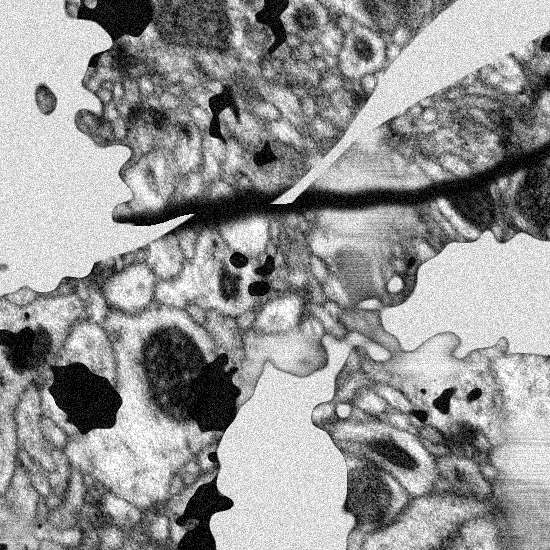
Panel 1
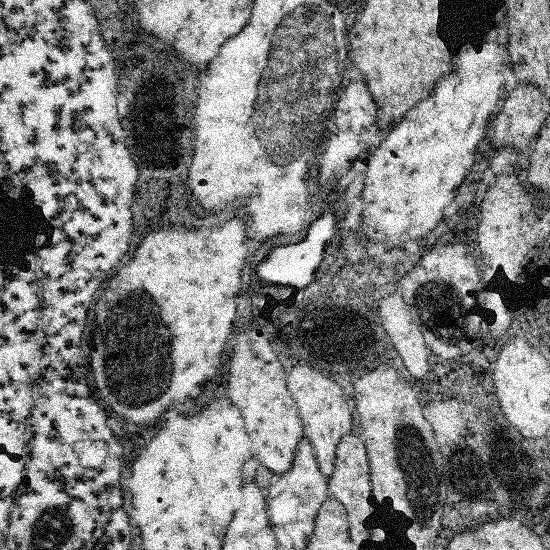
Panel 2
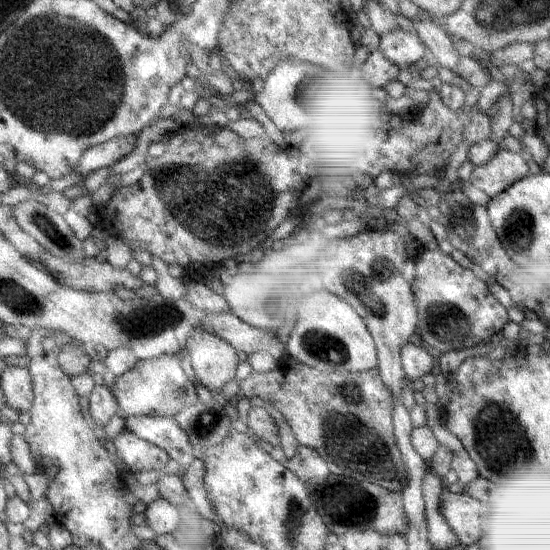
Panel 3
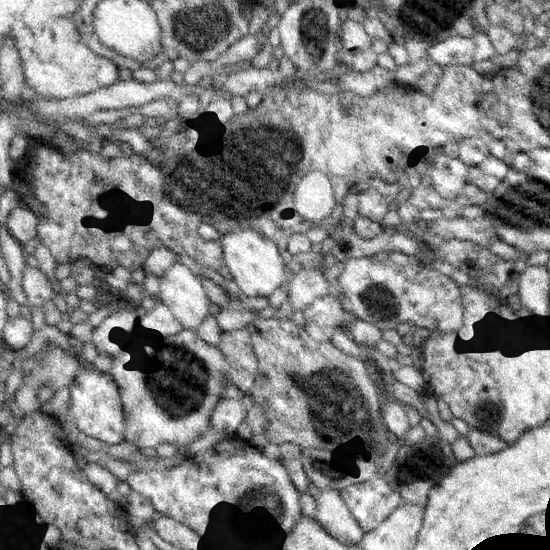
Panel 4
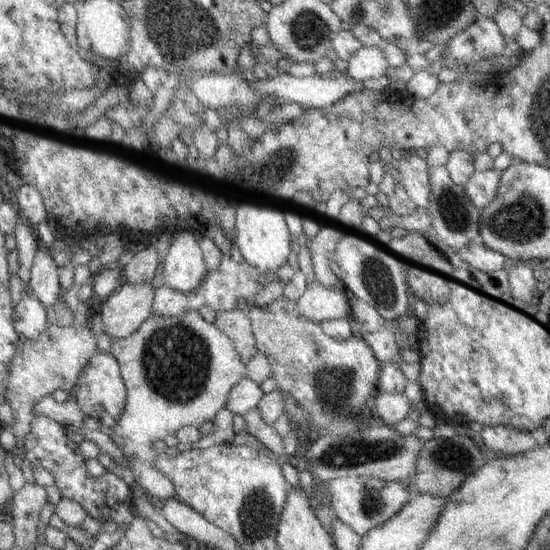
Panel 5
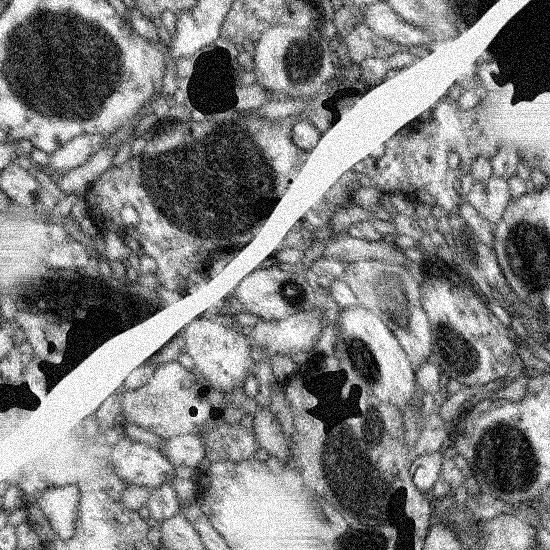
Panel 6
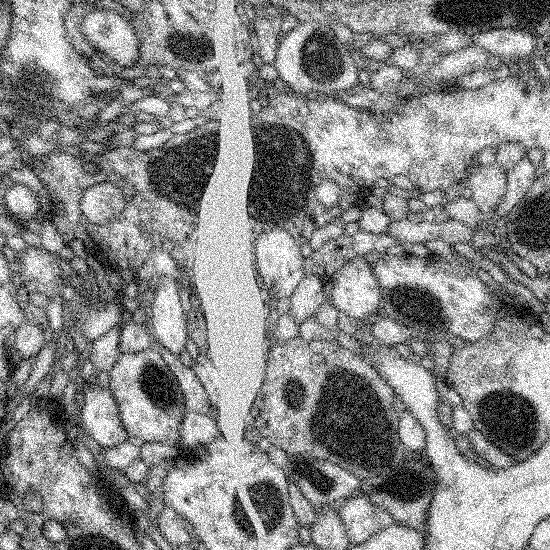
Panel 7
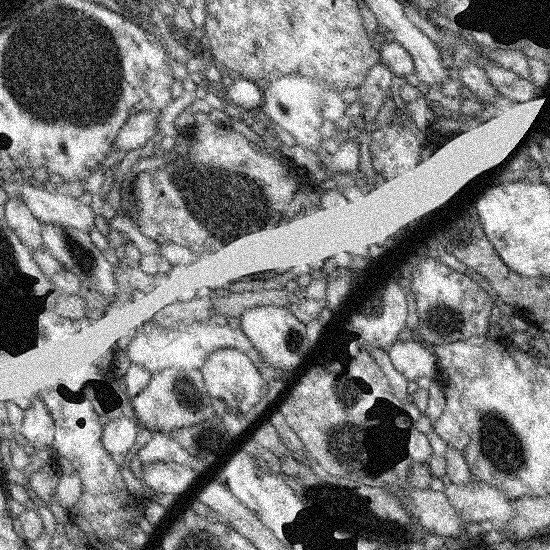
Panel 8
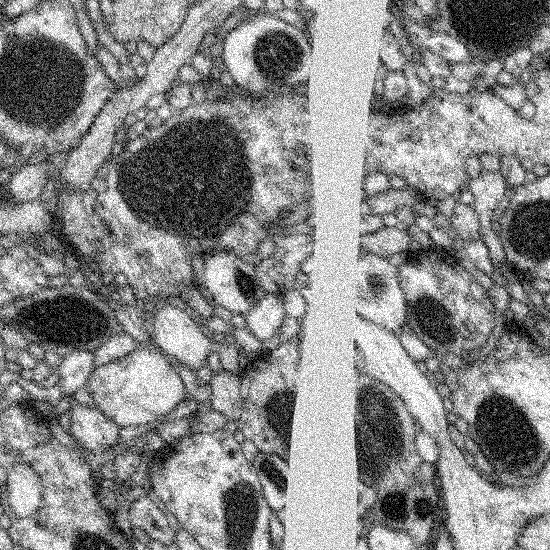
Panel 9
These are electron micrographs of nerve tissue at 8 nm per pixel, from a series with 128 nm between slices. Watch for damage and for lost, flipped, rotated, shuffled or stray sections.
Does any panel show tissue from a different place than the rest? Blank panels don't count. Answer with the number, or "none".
2

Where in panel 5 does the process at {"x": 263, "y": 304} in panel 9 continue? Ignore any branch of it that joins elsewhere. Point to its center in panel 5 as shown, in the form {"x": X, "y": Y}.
{"x": 320, "y": 251}

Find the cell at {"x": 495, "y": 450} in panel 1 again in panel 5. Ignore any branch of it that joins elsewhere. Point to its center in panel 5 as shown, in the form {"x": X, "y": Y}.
{"x": 507, "y": 441}

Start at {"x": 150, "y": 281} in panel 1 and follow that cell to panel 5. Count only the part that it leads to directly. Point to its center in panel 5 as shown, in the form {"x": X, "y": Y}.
{"x": 125, "y": 311}

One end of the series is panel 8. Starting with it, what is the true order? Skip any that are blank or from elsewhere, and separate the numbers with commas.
8, 3, 6, 9, 7, 4, 5, 1

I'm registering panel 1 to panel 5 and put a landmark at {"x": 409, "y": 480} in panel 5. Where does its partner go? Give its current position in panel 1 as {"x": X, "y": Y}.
{"x": 403, "y": 483}

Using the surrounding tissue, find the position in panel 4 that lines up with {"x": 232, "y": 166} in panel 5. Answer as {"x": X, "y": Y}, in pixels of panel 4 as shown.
{"x": 244, "y": 137}

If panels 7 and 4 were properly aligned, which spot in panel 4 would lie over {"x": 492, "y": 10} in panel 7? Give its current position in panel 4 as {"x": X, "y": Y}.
{"x": 435, "y": 23}

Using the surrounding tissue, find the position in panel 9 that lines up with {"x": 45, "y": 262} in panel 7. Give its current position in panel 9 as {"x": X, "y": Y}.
{"x": 23, "y": 272}

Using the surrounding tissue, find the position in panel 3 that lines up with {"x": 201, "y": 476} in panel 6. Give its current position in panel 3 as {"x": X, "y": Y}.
{"x": 189, "y": 457}

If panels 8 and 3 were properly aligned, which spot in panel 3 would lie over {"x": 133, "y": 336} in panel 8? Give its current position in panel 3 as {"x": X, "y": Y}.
{"x": 118, "y": 319}

